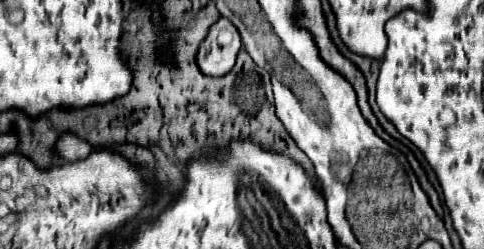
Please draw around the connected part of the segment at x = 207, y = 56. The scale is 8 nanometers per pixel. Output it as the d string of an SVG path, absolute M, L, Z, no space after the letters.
M219 18L199 44L197 66L205 76L225 76L235 66L239 48L241 38L237 28L227 18Z

